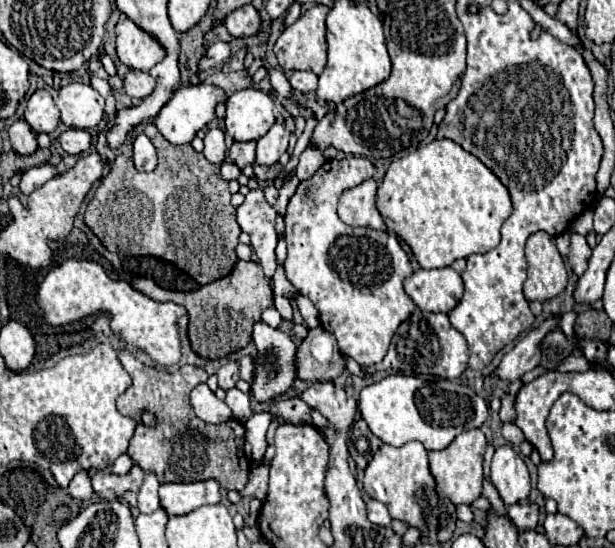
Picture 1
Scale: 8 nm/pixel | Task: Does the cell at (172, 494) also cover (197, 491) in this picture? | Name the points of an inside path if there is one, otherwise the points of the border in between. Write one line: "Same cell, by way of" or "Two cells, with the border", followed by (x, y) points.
Same cell, by way of (185, 488)

